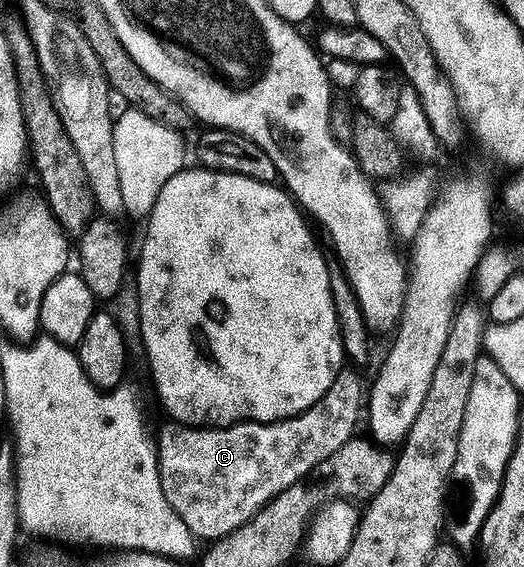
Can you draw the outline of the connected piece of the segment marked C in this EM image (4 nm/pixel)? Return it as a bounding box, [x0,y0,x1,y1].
[158,367,366,543]

